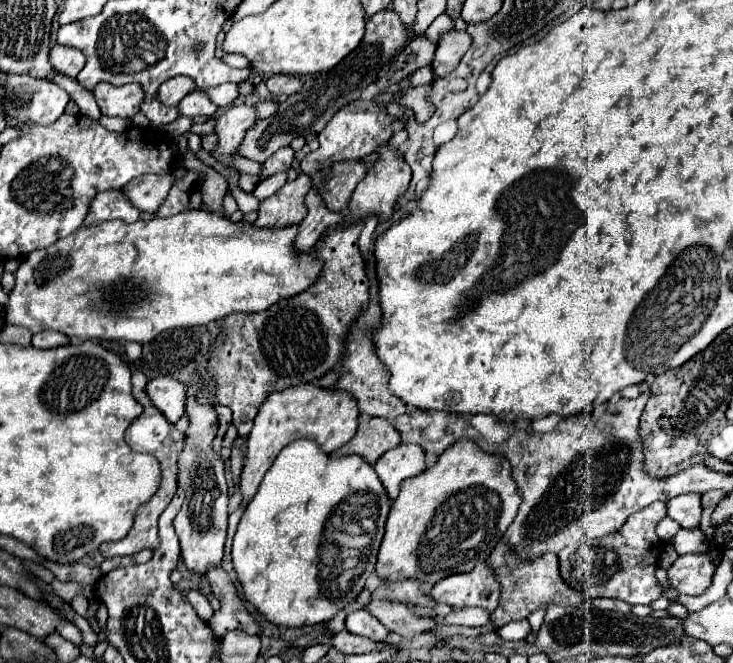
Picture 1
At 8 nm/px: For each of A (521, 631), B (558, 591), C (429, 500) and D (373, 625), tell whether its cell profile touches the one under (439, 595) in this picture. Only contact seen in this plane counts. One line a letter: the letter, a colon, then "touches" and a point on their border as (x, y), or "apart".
A: apart
B: touches (498, 585)
C: touches (457, 573)
D: apart

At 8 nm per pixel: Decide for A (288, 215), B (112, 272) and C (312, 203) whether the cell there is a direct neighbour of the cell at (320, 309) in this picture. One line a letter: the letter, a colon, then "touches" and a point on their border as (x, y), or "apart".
A: apart
B: touches (285, 297)
C: touches (323, 234)

